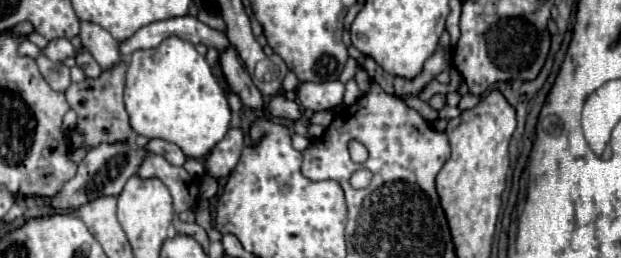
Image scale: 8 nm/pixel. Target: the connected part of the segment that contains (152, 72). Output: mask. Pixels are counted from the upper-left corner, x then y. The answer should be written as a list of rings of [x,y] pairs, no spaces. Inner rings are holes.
[[[170,37],[160,47],[154,49],[144,49],[132,53],[128,61],[128,71],[126,71],[126,93],[124,93],[124,103],[126,111],[130,115],[130,125],[138,135],[144,137],[158,137],[168,143],[178,145],[186,157],[200,159],[204,157],[230,129],[230,107],[228,99],[224,97],[224,91],[220,89],[210,65],[206,59],[194,49],[190,41]]]

